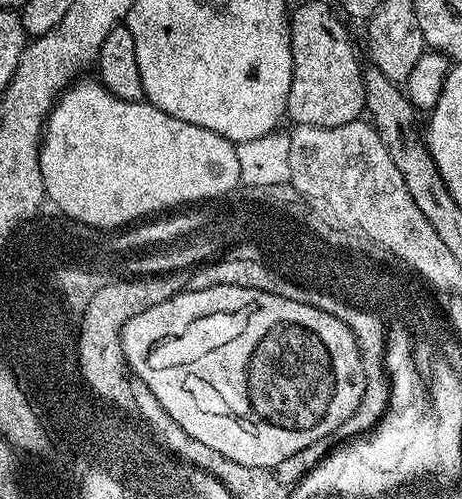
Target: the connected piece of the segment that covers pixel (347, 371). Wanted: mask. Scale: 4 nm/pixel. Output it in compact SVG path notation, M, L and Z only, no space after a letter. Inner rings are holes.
M208 287L207 289L191 289L178 293L172 299L160 303L156 307L148 307L140 315L136 315L122 328L123 354L130 367L130 372L148 385L148 390L156 395L165 411L172 415L192 437L205 446L220 451L232 463L244 463L244 467L260 467L273 469L282 460L288 459L295 451L308 447L308 443L316 443L316 439L324 439L324 435L332 435L356 407L360 407L360 399L364 399L366 376L360 359L360 351L352 331L336 315L328 315L328 311L320 311L308 303L300 303L296 299L284 299L280 294L258 291L248 287Z

